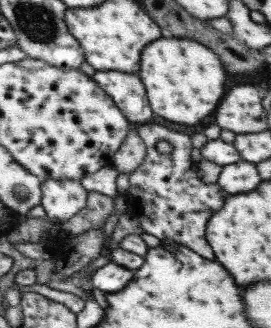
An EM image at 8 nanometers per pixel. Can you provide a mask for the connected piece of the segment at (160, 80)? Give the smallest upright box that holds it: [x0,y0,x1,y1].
[139,38,225,126]

